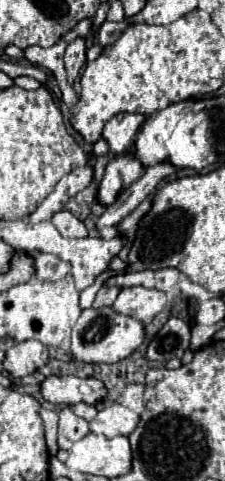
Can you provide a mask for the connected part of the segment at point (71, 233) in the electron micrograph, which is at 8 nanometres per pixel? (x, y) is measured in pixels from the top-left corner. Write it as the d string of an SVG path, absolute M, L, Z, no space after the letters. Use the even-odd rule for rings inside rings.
M58 211L52 217L52 223L60 231L62 237L86 237L88 235L86 225L70 211Z

